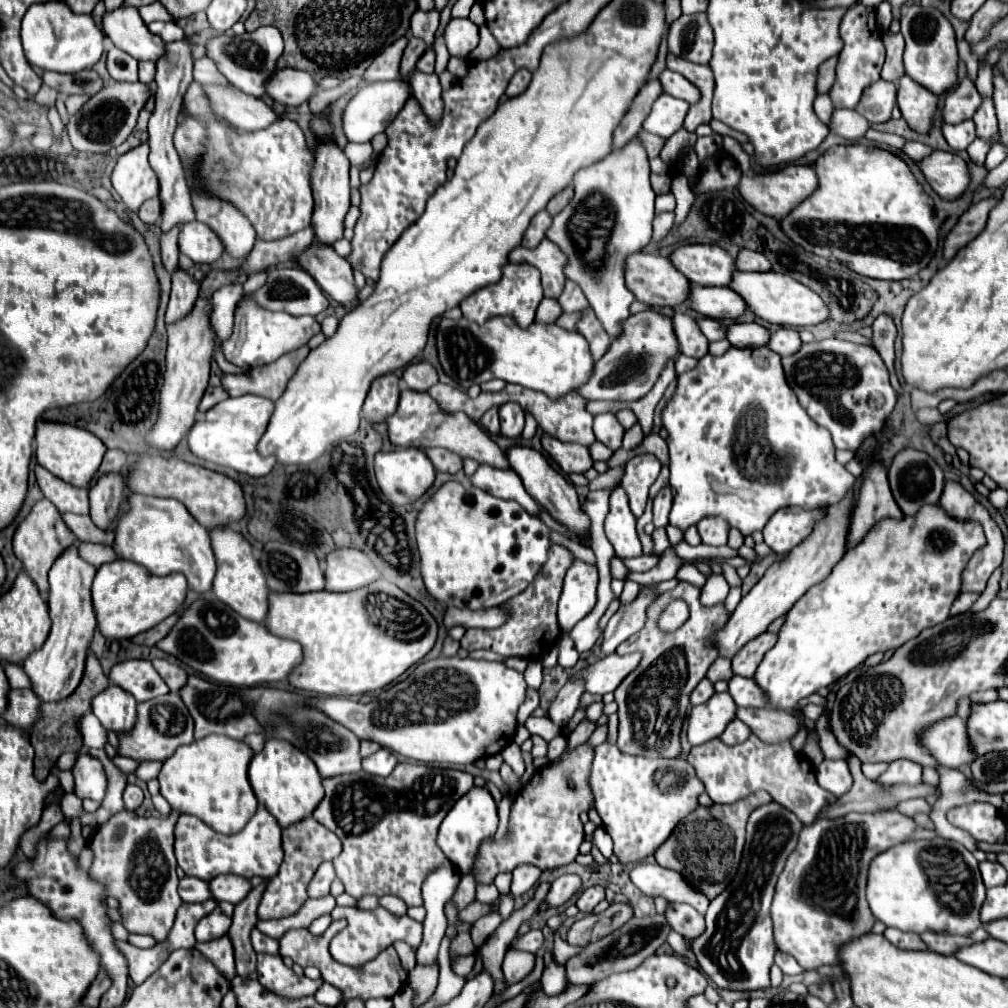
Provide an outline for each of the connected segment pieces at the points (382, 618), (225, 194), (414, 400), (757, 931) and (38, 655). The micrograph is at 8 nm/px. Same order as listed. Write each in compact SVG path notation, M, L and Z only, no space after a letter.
M385 580L343 594L271 592L265 626L279 638L297 640L305 650L305 662L289 676L289 682L299 690L327 696L383 690L431 652L439 632L437 620L421 602Z
M215 118L205 128L203 140L205 152L199 156L191 170L191 180L195 188L209 196L219 196L221 200L237 206L253 224L257 232L257 240L279 240L291 236L311 224L313 212L313 196L311 196L311 170L315 162L315 154L307 148L305 134L297 122L289 118L279 118L265 130L243 132L233 128L231 124Z
M403 390L395 414L389 416L385 422L387 422L389 440L393 446L411 446L411 448L421 448L421 450L427 446L441 446L459 456L475 458L479 464L509 468L505 452L501 452L501 448L489 438L487 432L481 430L477 422L473 422L465 412L455 412L455 414L443 412L427 392Z
M769 802L753 810L747 822L747 842L739 872L725 890L719 894L705 914L707 928L691 942L701 970L719 986L729 990L757 990L769 986L769 968L777 946L773 946L773 920L769 918L773 890L777 878L797 846L803 822L777 802Z
M79 542L65 548L49 572L49 612L51 632L45 644L31 652L21 668L31 680L31 690L41 702L59 702L79 686L85 666L85 654L95 632L95 612L91 606L91 580L97 568L79 556Z

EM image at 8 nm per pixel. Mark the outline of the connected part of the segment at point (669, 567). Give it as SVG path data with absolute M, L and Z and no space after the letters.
M669 548L663 556L661 556L661 562L651 568L649 572L643 572L643 574L631 574L629 578L635 580L637 584L641 586L647 586L647 584L653 584L653 582L659 582L659 580L669 580L669 578L675 578L677 570L683 566L683 560L679 560L673 550Z

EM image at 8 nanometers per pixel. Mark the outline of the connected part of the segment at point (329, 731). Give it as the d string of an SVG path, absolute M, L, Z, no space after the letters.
M195 674L189 676L179 694L195 720L195 740L201 740L209 734L223 734L235 740L243 740L245 734L259 732L263 726L267 730L267 738L283 738L303 750L317 764L317 770L323 778L361 770L359 738L351 730L329 720L325 714L301 706L303 696L299 694L263 686L233 688L227 684L209 682Z

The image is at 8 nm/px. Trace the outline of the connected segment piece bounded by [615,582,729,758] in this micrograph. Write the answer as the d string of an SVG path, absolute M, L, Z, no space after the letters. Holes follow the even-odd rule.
M679 582L673 590L661 594L647 610L647 622L645 626L633 634L625 644L627 646L627 652L633 654L633 652L641 652L641 662L637 666L637 670L633 670L615 690L615 702L619 704L619 740L617 740L617 746L621 752L627 752L627 754L643 754L643 756L651 756L651 758L657 758L657 756L663 756L663 758L677 758L679 756L679 732L681 732L681 726L683 726L683 720L685 720L685 714L687 714L687 708L689 708L689 696L693 692L693 688L705 678L709 666L715 662L717 658L717 652L715 650L709 650L705 648L705 638L717 630L717 626L721 628L721 624L729 618L729 612L725 608L725 602L719 602L715 606L703 606L701 600L701 588L693 586L691 582ZM675 598L683 598L687 604L689 604L689 610L691 610L691 616L689 620L675 632L675 634L657 634L657 626L655 626L655 620L657 620L657 614Z

